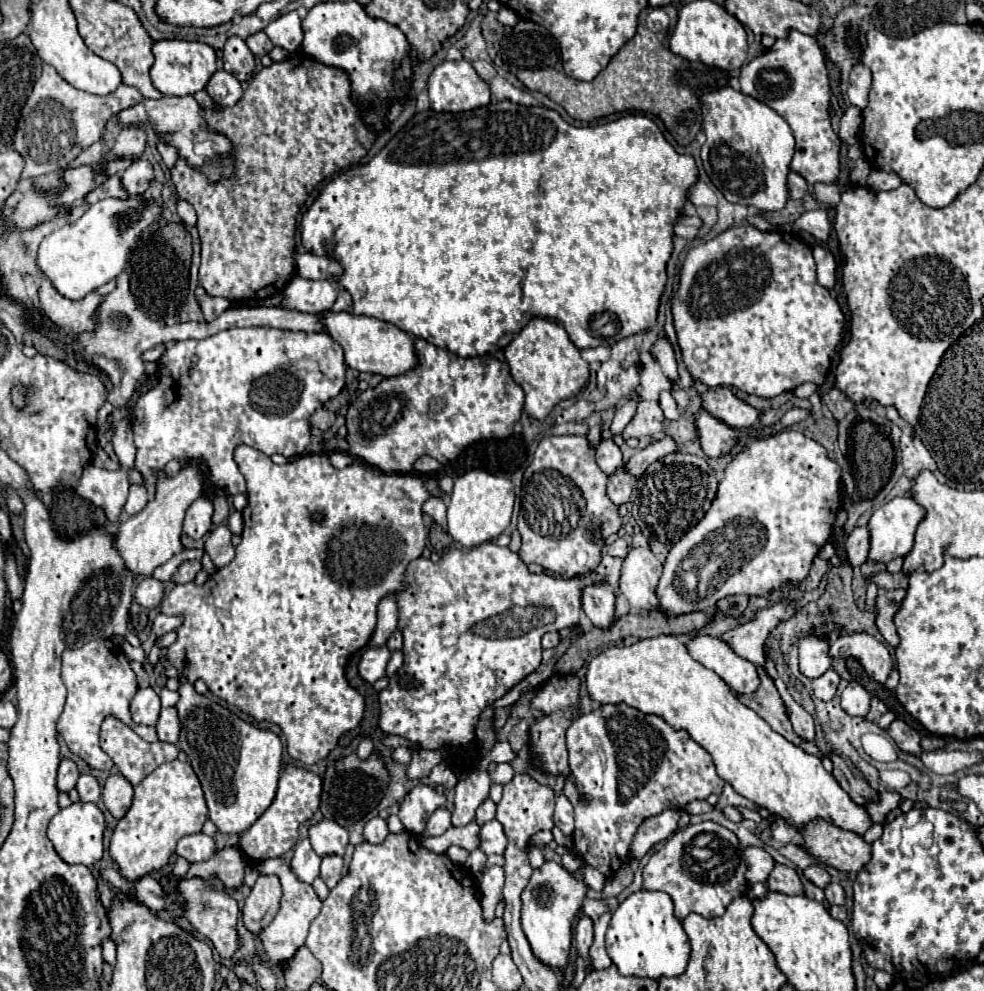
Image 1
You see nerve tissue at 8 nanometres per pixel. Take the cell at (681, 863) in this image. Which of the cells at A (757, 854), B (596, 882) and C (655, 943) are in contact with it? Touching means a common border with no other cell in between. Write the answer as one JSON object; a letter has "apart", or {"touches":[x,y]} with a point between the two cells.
{"A":{"touches":[746,866]},"B":"apart","C":{"touches":[671,900]}}

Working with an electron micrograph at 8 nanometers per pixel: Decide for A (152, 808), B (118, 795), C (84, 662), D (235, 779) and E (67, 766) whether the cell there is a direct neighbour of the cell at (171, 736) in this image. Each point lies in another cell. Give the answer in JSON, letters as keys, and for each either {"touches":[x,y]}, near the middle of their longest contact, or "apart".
{"A":"apart","B":"apart","C":{"touches":[156,732]},"D":{"touches":[180,724]},"E":"apart"}

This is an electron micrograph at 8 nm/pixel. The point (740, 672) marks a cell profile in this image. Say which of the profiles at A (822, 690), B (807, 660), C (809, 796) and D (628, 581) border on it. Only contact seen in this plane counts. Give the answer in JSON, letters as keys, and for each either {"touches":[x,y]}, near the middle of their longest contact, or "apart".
{"A":"apart","B":"apart","C":{"touches":[707,668]},"D":"apart"}

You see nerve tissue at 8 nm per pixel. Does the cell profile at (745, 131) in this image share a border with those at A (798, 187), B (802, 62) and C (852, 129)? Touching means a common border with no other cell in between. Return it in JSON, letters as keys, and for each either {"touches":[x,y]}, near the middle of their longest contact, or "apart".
{"A":{"touches":[787,185]},"B":{"touches":[777,114]},"C":"apart"}

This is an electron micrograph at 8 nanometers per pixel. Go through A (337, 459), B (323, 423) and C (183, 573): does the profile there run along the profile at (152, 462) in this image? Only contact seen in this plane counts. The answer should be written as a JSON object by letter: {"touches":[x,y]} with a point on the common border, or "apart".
{"A":"apart","B":{"touches":[312,414]},"C":"apart"}

